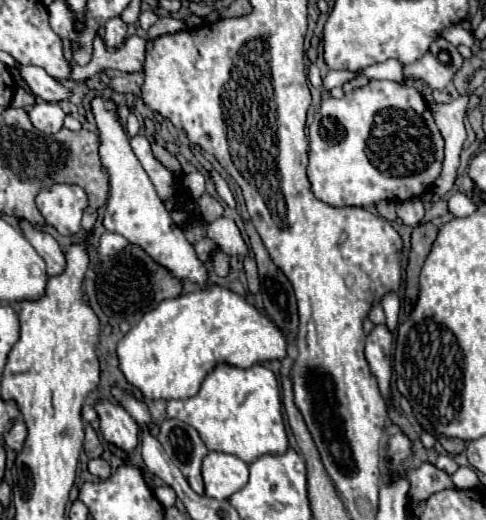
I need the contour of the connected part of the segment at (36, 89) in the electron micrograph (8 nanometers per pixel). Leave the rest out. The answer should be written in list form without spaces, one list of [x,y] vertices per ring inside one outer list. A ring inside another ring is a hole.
[[[22,66],[20,72],[22,72],[22,78],[26,80],[26,84],[30,86],[32,94],[46,102],[62,102],[72,96],[70,88],[66,88],[62,82],[48,76],[46,70],[42,70],[38,66]]]

